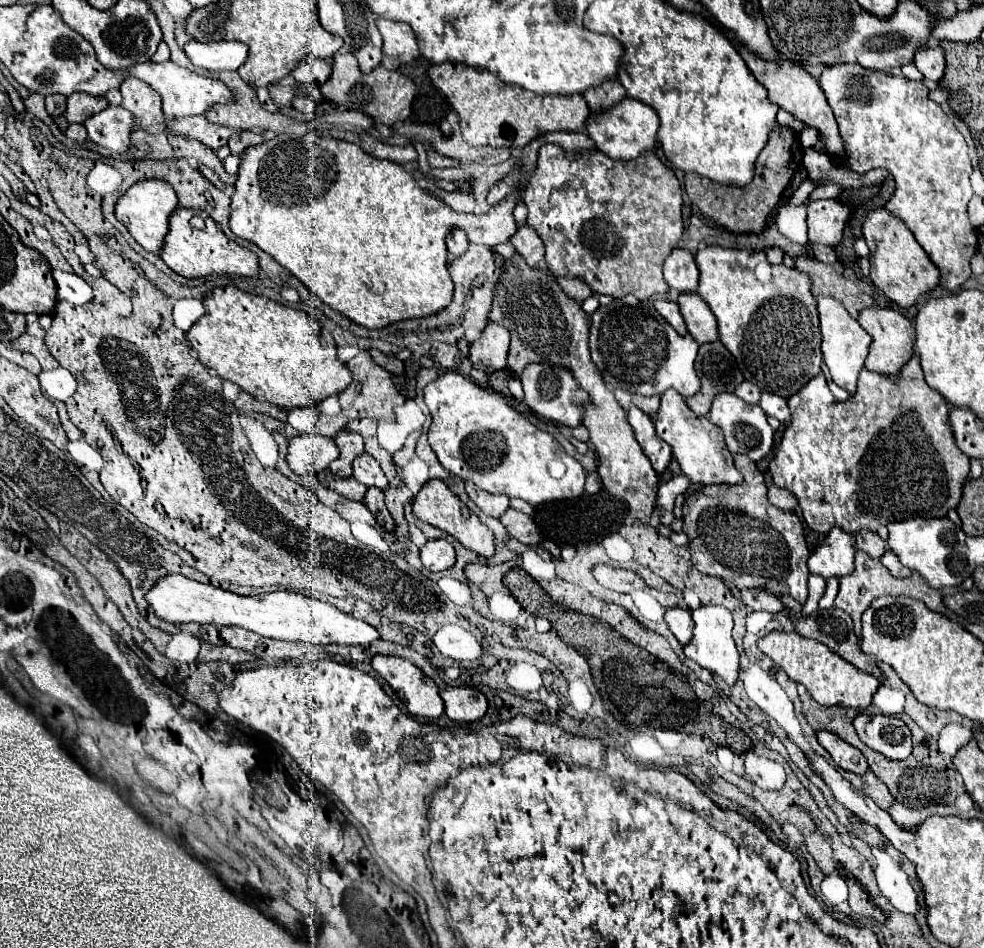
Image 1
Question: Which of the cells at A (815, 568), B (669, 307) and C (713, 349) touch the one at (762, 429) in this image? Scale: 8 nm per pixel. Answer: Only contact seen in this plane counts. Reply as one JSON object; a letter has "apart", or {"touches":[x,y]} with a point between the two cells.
{"A":"apart","B":"apart","C":{"touches":[715,397]}}

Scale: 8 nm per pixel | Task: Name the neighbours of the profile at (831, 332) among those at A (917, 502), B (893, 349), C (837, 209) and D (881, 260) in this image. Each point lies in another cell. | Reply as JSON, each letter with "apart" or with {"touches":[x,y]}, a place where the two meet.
{"A":{"touches":[856,382]},"B":{"touches":[870,339]},"C":"apart","D":"apart"}

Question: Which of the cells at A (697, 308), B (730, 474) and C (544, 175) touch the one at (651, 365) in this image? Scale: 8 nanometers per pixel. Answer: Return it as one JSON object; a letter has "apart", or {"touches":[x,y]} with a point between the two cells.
{"A":{"touches":[693,338]},"B":{"touches":[676,391]},"C":{"touches":[633,296]}}

